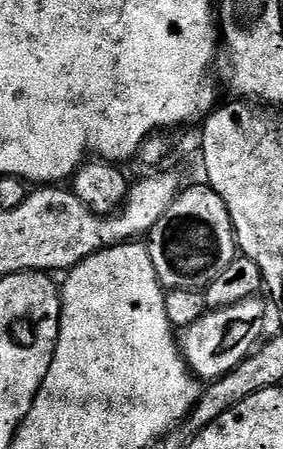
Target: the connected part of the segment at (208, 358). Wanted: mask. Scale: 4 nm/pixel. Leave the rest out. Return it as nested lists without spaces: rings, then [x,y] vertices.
[[[248,299],[228,305],[227,308],[207,311],[202,319],[181,333],[180,351],[195,377],[206,382],[217,380],[219,376],[238,367],[251,352],[255,351],[256,345],[263,339],[262,323],[266,320],[267,301],[260,299]]]

